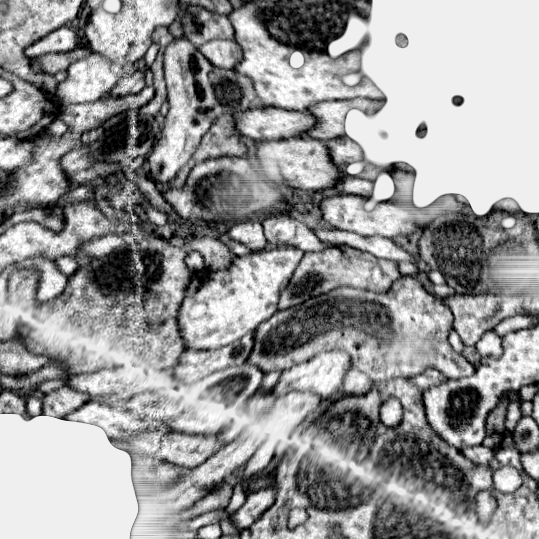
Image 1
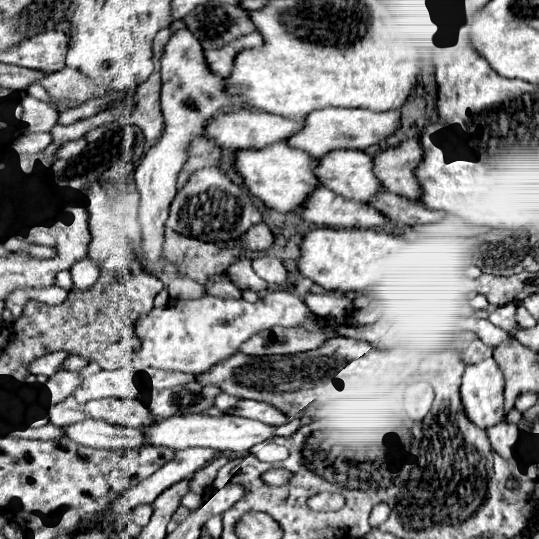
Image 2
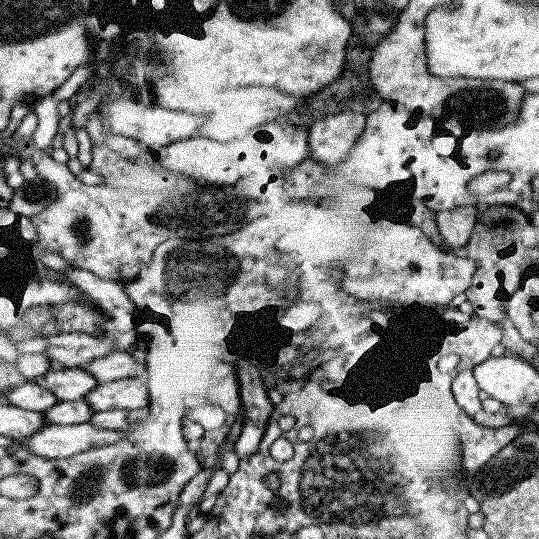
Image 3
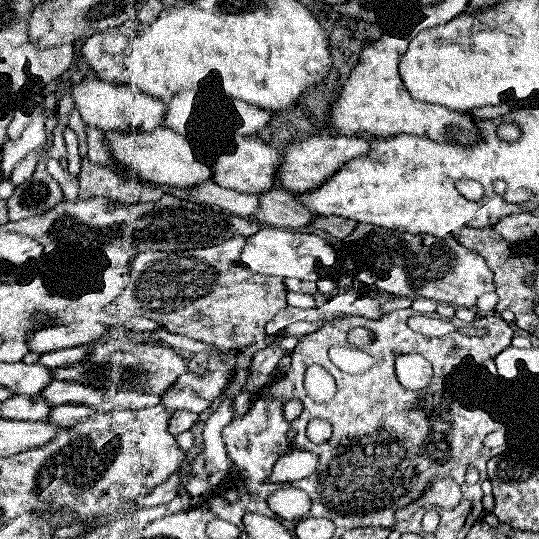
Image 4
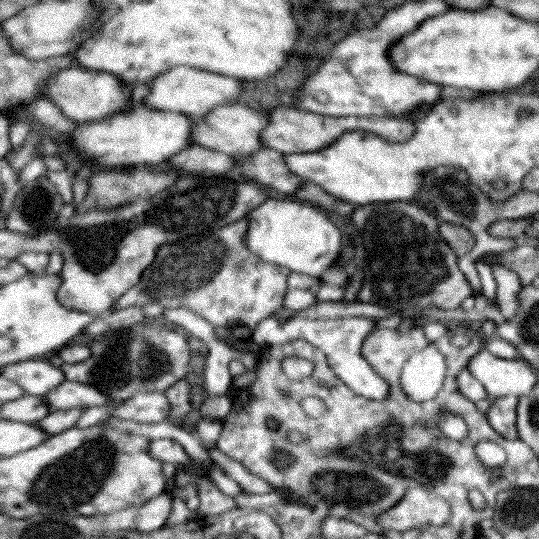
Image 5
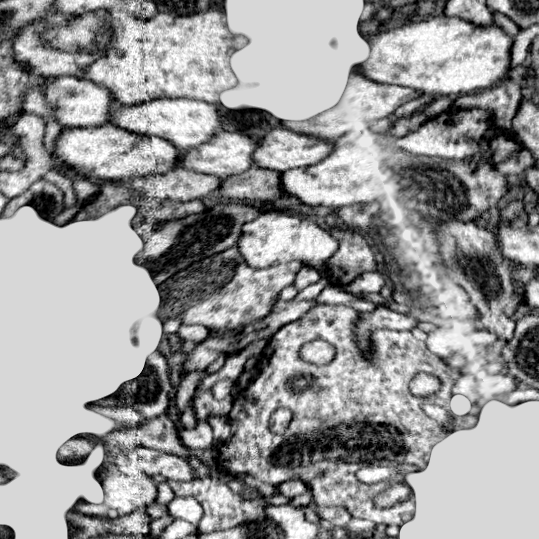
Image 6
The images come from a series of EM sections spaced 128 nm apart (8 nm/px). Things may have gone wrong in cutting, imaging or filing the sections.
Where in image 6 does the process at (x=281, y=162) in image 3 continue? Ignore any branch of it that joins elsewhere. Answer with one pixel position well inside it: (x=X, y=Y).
(x=232, y=151)

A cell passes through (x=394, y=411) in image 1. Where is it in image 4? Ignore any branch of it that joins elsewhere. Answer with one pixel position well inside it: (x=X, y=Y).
(x=414, y=372)

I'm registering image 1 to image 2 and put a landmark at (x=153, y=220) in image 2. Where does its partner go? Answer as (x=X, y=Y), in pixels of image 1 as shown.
(x=161, y=203)

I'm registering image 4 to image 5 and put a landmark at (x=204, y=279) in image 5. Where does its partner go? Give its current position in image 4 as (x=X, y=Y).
(x=194, y=298)

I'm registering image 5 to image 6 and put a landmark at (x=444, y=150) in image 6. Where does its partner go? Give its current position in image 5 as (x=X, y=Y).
(x=454, y=157)

